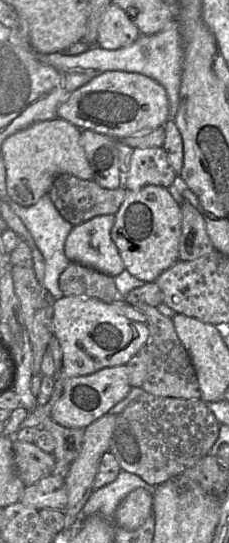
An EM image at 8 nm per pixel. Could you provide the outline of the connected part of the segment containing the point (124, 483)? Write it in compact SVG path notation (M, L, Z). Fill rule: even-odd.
M121 470L113 482L93 490L83 507L79 524L94 514L112 521L118 505L131 491L136 488L144 488L153 495L155 487L146 483L138 475Z

